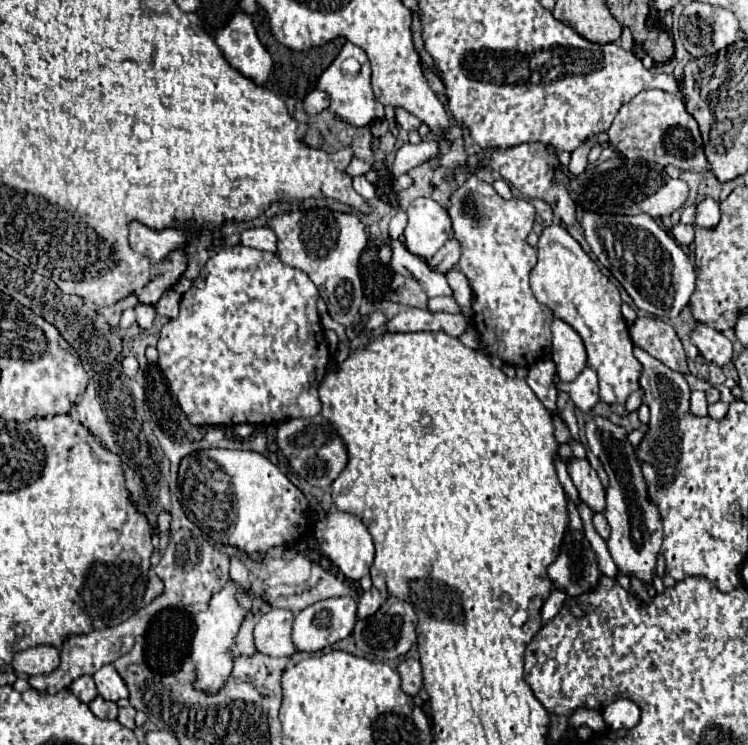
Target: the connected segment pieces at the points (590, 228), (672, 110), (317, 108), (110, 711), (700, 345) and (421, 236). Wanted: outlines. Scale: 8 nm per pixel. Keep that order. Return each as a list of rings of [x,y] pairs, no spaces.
[[[584,212],[582,232],[596,258],[624,286],[636,308],[652,316],[679,316],[696,286],[696,272],[676,240],[648,214],[618,216]]]
[[[642,90],[626,102],[608,128],[608,138],[624,158],[646,158],[660,166],[672,164],[680,170],[692,172],[704,172],[708,168],[696,120],[686,112],[682,98],[664,90]]]
[[[312,90],[306,98],[304,98],[304,110],[308,114],[318,114],[322,110],[326,110],[330,106],[330,98],[326,92],[322,90]]]
[[[100,696],[90,702],[90,710],[96,714],[96,718],[104,718],[104,720],[116,720],[118,714],[116,702],[106,702]]]
[[[698,322],[690,330],[690,342],[700,350],[700,354],[718,366],[724,366],[732,360],[732,342],[718,330]]]
[[[416,198],[406,212],[408,226],[404,230],[404,244],[414,256],[428,262],[450,238],[452,224],[446,208],[432,198]]]

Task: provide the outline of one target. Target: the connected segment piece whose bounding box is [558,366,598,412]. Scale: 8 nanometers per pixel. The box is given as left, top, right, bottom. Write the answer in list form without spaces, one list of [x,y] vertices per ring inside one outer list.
[[[586,366],[576,380],[564,386],[558,384],[558,390],[564,390],[572,398],[576,408],[580,408],[582,412],[590,412],[598,402],[598,376],[590,366]]]

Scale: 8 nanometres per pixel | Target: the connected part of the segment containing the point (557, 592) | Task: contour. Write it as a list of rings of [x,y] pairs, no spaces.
[[[554,588],[542,608],[542,624],[546,624],[548,620],[552,620],[560,608],[564,606],[564,600],[566,600],[566,590],[564,588]]]

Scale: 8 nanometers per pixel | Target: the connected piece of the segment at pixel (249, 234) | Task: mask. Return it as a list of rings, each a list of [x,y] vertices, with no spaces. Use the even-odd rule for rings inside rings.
[[[270,228],[244,230],[240,240],[242,240],[242,246],[250,246],[250,248],[256,248],[256,250],[266,250],[266,252],[272,252],[272,254],[276,254],[276,250],[278,250],[276,234]]]

